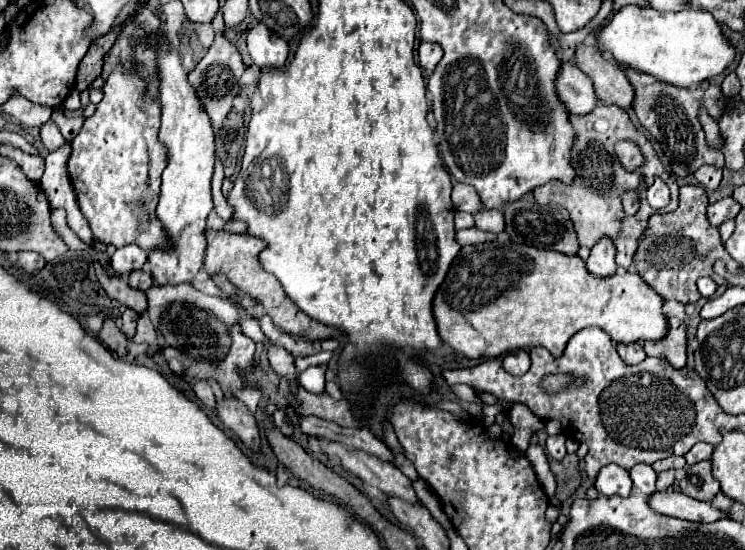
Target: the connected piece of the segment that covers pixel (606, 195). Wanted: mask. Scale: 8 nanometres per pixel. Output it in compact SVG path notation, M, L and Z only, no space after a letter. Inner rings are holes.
M598 105L598 109L594 109L594 113L588 113L586 117L570 117L570 121L576 129L574 169L578 169L578 177L574 179L574 185L562 185L560 181L550 181L550 183L534 189L534 197L540 205L556 203L556 205L562 205L564 209L568 209L572 223L574 223L574 229L576 229L576 235L578 235L578 243L582 247L592 247L602 237L610 237L610 241L616 247L616 263L624 269L630 269L632 255L636 253L638 241L646 231L648 217L654 213L676 211L676 207L678 207L676 177L664 169L652 143L642 133L638 133L638 129L630 121L628 113L624 109L620 109L618 105ZM618 139L634 139L642 147L646 163L636 173L624 171L620 161L616 159L614 145L618 143ZM642 177L644 177L644 187L640 183ZM656 177L660 177L670 187L670 203L664 209L652 209L646 203L646 199L642 199L640 211L634 217L628 217L622 209L622 201L620 201L622 193L628 189L636 189L636 191L646 193L646 189L654 183Z

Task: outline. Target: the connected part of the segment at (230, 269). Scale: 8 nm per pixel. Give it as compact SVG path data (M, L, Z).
M206 231L206 239L208 239L208 247L206 247L206 261L204 261L204 269L208 275L214 273L222 273L226 275L232 285L236 289L242 289L244 293L250 293L250 297L254 297L264 311L272 317L274 325L290 335L304 335L310 337L312 341L320 341L320 339L330 339L336 335L342 335L340 329L336 327L328 327L324 323L318 323L314 319L310 319L306 313L302 313L294 301L284 293L282 285L276 281L276 277L268 271L262 269L258 255L260 251L266 249L266 241L262 241L260 237L254 235L236 235L236 233L228 233L228 231Z

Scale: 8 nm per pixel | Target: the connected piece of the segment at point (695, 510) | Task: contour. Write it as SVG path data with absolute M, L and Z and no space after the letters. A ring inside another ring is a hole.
M654 493L648 499L650 507L662 515L694 521L694 523L714 523L718 519L726 519L728 513L712 507L708 501L696 501L684 493Z

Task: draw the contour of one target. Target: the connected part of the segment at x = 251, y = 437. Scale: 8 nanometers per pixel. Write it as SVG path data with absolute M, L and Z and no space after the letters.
M222 399L222 401L216 403L216 411L218 411L220 421L226 427L230 427L242 439L242 443L248 449L258 451L260 433L258 433L258 427L256 427L256 419L242 401L238 401L238 399Z

